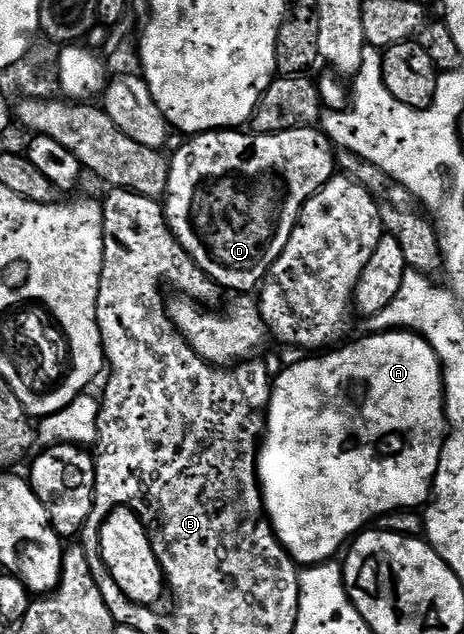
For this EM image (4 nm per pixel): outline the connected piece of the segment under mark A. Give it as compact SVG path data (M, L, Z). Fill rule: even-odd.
M395 329L392 331L378 331L373 334L374 335L366 335L363 339L356 340L355 343L347 342L345 345L339 346L337 349L327 350L325 353L319 354L317 357L306 357L310 359L302 359L299 363L294 363L291 367L284 368L279 375L277 372L272 379L272 386L270 388L270 407L266 411L266 434L260 444L260 450L258 452L258 482L262 485L262 500L266 503L266 516L269 517L270 523L274 527L276 537L282 542L284 549L292 556L294 562L299 565L331 562L331 560L337 556L334 554L349 541L350 535L356 534L357 531L364 530L373 519L379 518L378 520L381 520L387 515L394 514L395 511L409 511L411 509L418 509L418 506L421 508L423 505L429 504L432 498L434 478L438 472L440 457L442 456L442 446L446 443L446 432L448 430L446 421L446 385L443 382L442 362L438 360L438 354L432 349L432 345L428 340L422 335L416 334L415 331Z

